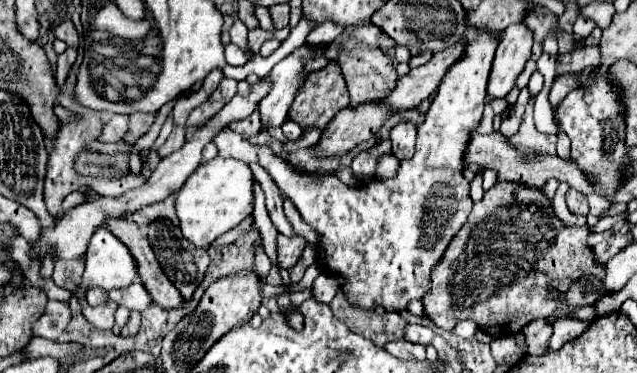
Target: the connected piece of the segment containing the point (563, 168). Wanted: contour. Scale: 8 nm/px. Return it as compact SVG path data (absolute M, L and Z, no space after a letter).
M473 133L469 137L469 145L463 153L463 161L469 165L469 163L477 163L481 167L489 167L489 169L495 169L499 173L499 179L501 181L515 181L515 183L521 183L529 189L543 189L545 183L549 179L557 179L557 181L565 181L567 185L571 185L573 189L581 191L583 195L589 195L593 193L591 191L591 185L587 183L587 179L583 179L583 173L575 167L575 163L569 159L569 161L563 161L561 157L557 155L543 155L543 157L535 157L531 161L523 161L521 155L509 145L509 141L503 139L501 133L489 133L489 135L479 135L479 133Z

